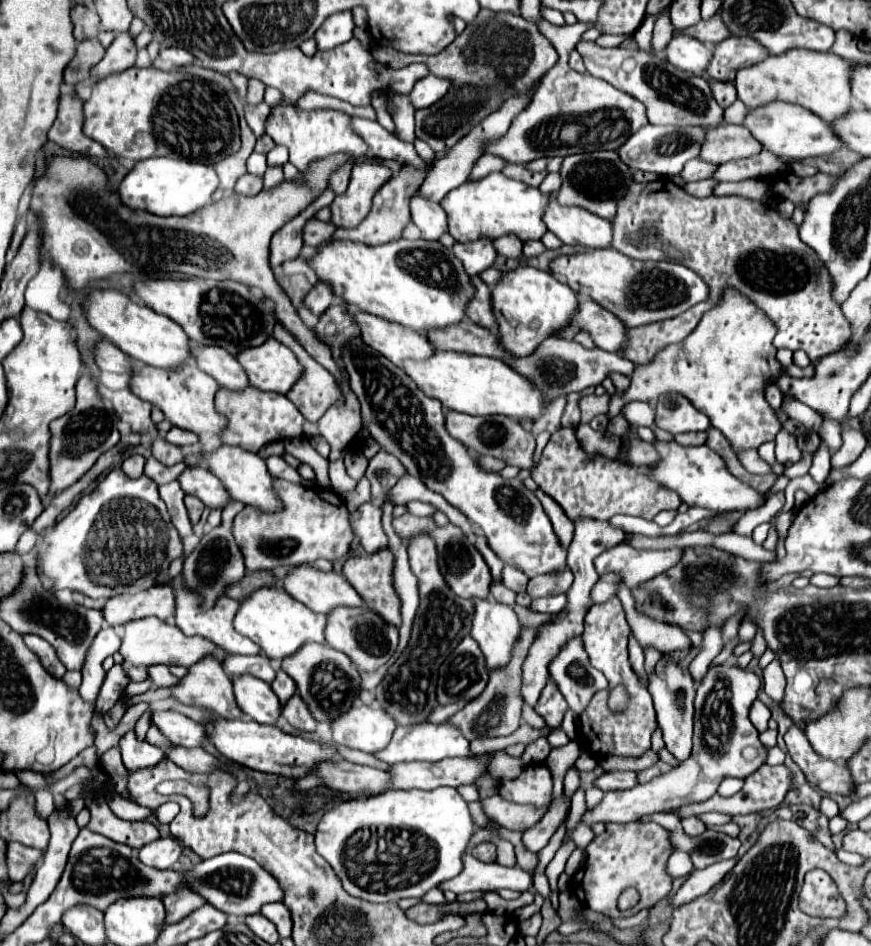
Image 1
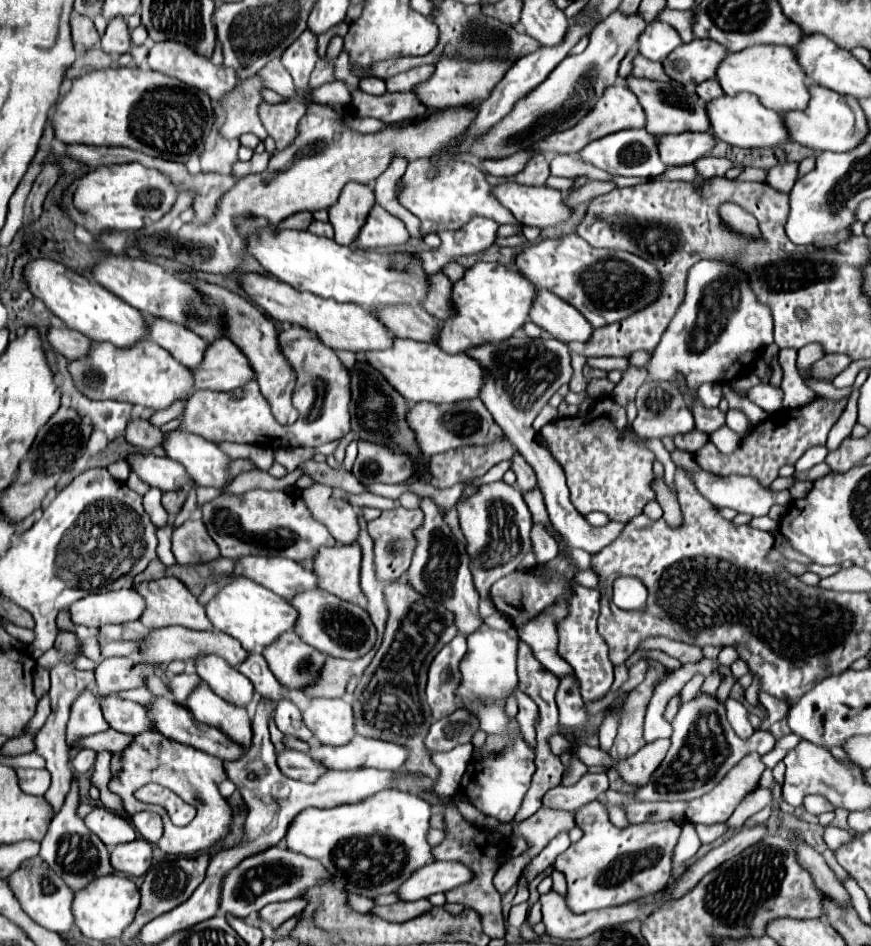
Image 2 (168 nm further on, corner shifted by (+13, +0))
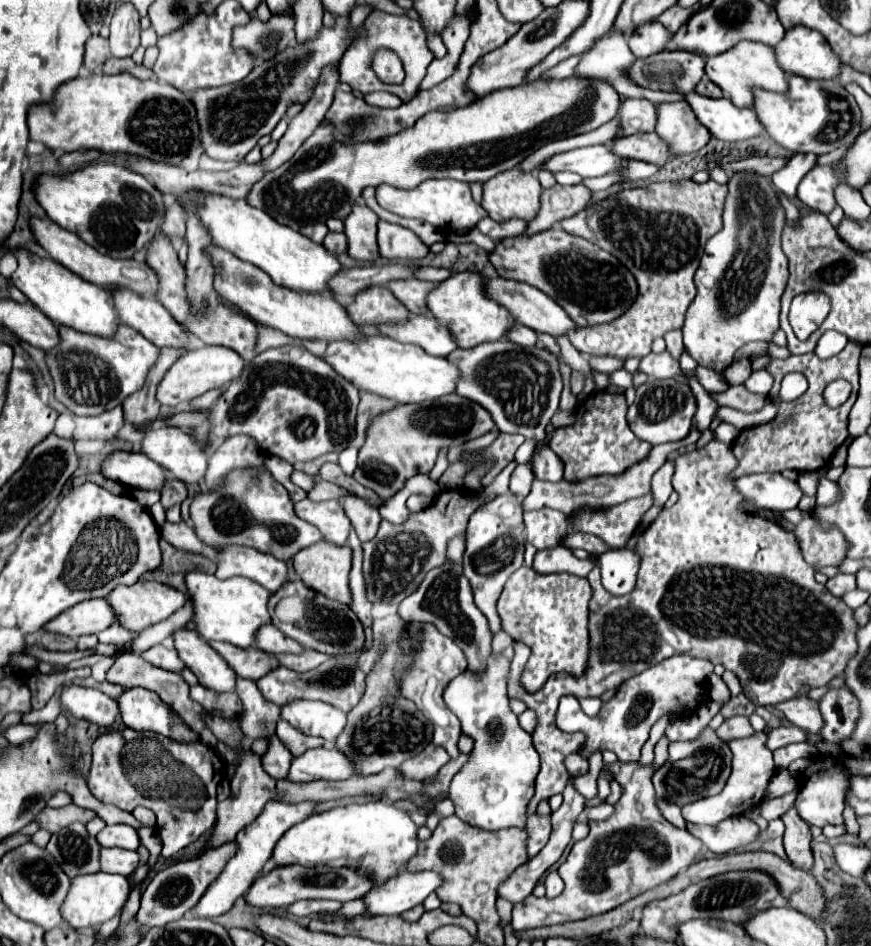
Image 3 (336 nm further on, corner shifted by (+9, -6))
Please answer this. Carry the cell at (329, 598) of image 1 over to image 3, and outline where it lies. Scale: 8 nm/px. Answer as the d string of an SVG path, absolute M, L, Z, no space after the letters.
M225 548L217 552L217 578L233 578L233 576L245 576L263 588L267 588L271 594L275 594L285 582L289 582L289 570L287 564L257 552L255 548Z

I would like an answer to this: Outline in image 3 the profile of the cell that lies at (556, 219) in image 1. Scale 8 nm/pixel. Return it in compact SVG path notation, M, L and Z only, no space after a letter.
M513 168L509 172L497 174L493 180L487 180L483 184L481 206L497 222L511 218L531 222L539 214L541 192L543 188L535 174L525 174Z

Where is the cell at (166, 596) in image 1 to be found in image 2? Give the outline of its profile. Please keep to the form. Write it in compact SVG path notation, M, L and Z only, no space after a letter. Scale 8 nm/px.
M117 590L107 594L91 594L77 600L69 606L69 616L73 624L101 628L105 624L123 624L137 620L145 610L145 602L141 602L139 594L133 590Z

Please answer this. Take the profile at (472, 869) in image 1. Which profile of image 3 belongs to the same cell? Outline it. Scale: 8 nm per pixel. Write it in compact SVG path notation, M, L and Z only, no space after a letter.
M401 872L399 876L387 880L381 888L367 892L363 898L367 902L367 912L397 916L419 904L443 884L443 876L437 872Z

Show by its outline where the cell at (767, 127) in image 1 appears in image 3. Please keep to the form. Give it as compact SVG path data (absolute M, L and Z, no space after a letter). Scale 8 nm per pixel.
M689 92L685 100L691 104L699 122L723 142L743 142L765 134L763 124L751 108L737 108L727 98L705 98L697 92Z

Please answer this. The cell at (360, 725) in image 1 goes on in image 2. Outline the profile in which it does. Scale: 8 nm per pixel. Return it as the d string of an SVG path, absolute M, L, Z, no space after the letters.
M311 698L303 710L303 722L321 744L343 746L353 738L353 710L343 700Z

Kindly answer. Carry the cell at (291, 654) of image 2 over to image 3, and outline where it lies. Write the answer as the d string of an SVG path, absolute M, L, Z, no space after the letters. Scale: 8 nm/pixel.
M265 626L257 632L257 648L271 656L279 654L303 654L303 646L297 644L295 640L287 638L285 634L279 632L277 626Z

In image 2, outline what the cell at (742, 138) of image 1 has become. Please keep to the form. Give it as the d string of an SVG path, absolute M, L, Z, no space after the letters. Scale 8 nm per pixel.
M683 132L683 134L663 134L657 138L657 150L665 166L693 164L703 158L715 144L709 132Z

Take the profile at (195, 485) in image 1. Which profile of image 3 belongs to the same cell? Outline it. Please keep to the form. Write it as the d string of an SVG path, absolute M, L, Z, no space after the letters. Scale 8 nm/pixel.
M111 452L101 472L119 484L157 492L161 492L165 478L169 478L169 472L143 452Z

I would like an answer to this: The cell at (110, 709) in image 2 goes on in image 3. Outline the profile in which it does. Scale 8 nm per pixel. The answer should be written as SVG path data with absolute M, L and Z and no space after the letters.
M65 684L61 702L63 708L79 720L89 720L93 724L99 724L101 728L119 726L121 718L117 712L117 700L105 696L99 690Z

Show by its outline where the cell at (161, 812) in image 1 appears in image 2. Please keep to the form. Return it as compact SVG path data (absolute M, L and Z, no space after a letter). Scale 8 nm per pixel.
M137 812L133 814L133 826L137 832L149 840L149 844L157 844L161 838L161 816L155 812Z

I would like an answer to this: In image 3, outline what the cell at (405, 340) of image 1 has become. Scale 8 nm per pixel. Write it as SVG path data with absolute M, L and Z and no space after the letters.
M209 248L215 264L215 292L225 298L227 302L235 304L241 312L245 312L251 320L281 330L283 334L299 340L323 340L323 342L333 342L333 340L349 340L349 342L359 342L365 336L361 334L359 326L353 322L349 312L335 300L331 294L321 294L321 296L309 296L309 294L299 294L287 288L281 288L279 284L273 284L269 280L269 274L261 272L257 266L247 264L233 256L231 252L223 248Z

